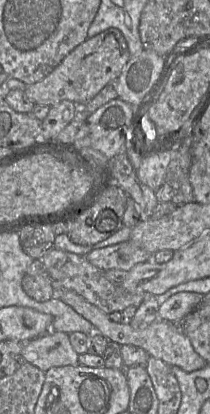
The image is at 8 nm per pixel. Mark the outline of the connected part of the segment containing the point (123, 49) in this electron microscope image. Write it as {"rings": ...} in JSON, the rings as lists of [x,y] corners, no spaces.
{"rings":[[[109,28],[73,49],[61,63],[44,79],[28,85],[25,94],[34,104],[55,106],[69,100],[78,106],[85,105],[106,85],[120,76],[131,55],[128,44],[120,30]]]}

